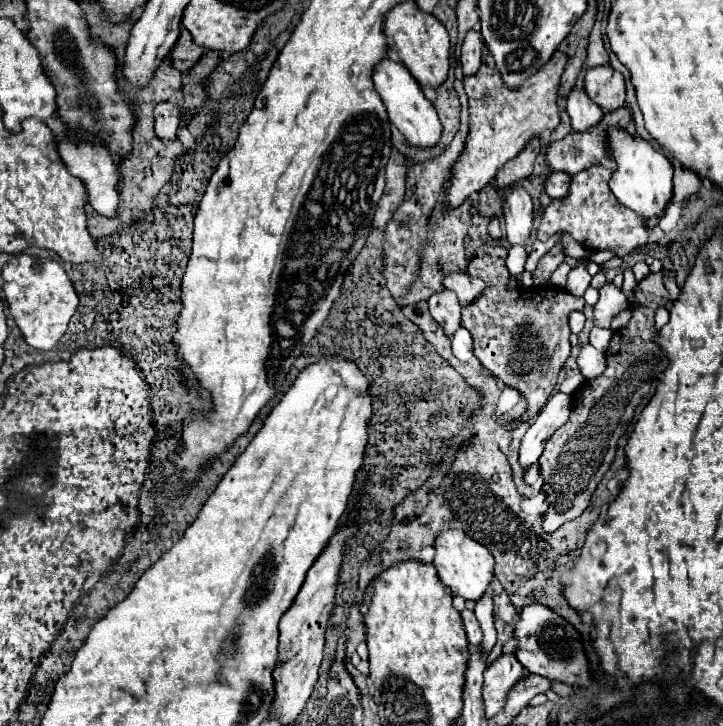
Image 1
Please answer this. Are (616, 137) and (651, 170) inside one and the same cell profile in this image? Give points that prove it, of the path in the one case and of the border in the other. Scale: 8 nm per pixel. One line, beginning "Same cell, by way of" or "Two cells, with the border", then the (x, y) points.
Same cell, by way of (640, 169)

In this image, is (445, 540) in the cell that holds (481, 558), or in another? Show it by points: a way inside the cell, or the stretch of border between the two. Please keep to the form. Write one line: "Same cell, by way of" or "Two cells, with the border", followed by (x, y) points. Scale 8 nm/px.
Same cell, by way of (472, 559)

